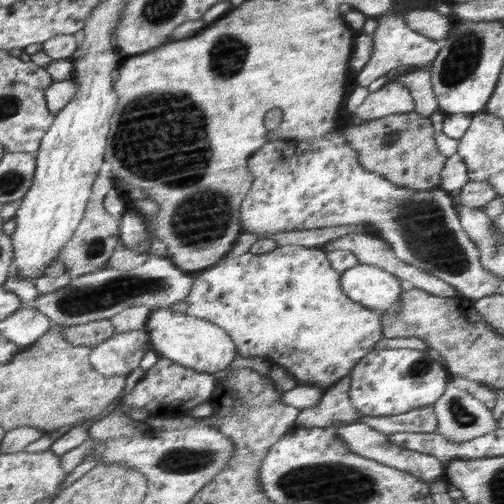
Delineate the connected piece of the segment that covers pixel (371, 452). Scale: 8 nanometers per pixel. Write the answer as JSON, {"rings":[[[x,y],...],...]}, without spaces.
{"rings":[[[334,424],[334,427],[336,427],[336,431],[338,431],[338,437],[346,442],[346,445],[349,446],[354,454],[386,463],[388,466],[398,467],[398,469],[402,471],[408,471],[411,475],[414,475],[414,477],[420,477],[422,481],[426,481],[428,484],[436,481],[438,477],[442,477],[444,474],[444,466],[442,466],[442,461],[440,461],[438,457],[417,452],[417,450],[406,449],[400,447],[400,445],[394,445],[394,443],[388,439],[386,433],[372,429],[372,427],[366,424]]]}

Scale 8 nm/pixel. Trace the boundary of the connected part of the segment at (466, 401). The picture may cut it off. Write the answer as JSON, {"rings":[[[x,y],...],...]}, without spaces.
{"rings":[[[450,375],[446,391],[433,405],[438,420],[435,432],[448,442],[460,444],[498,429],[499,422],[495,420],[492,409],[473,395],[456,388],[454,382],[460,382],[460,377]]]}

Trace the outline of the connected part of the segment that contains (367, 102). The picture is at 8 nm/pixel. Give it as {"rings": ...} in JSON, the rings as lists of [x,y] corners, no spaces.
{"rings":[[[388,81],[382,88],[371,92],[353,112],[367,121],[374,121],[391,114],[412,113],[416,109],[416,99],[402,81]]]}

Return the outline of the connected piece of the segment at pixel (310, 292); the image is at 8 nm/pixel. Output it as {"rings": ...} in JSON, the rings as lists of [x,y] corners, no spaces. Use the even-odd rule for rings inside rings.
{"rings":[[[286,245],[276,247],[271,252],[262,254],[252,254],[248,251],[234,258],[228,257],[228,259],[204,269],[202,274],[198,274],[194,281],[192,281],[190,293],[184,299],[178,301],[178,303],[174,303],[170,309],[174,310],[174,312],[194,315],[196,318],[203,318],[217,323],[218,326],[221,326],[232,336],[233,341],[237,343],[237,350],[242,356],[264,358],[272,365],[282,366],[288,374],[292,374],[297,384],[318,386],[318,389],[323,394],[324,391],[329,390],[330,386],[333,386],[341,378],[348,376],[361,358],[366,357],[374,349],[374,346],[384,339],[382,338],[381,313],[378,310],[362,306],[359,302],[354,302],[354,299],[350,299],[345,291],[342,290],[341,277],[342,271],[334,269],[334,266],[329,261],[328,254],[321,247],[306,248],[305,246]]]}

